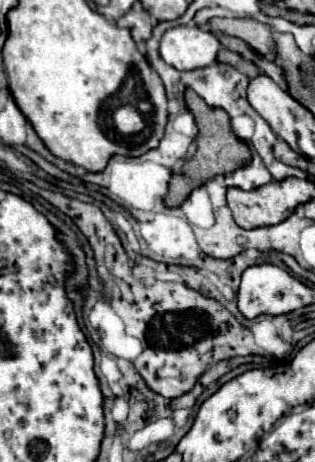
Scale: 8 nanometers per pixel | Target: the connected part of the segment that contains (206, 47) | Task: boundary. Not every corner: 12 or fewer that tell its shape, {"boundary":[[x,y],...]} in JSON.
{"boundary":[[196,25],[162,35],[162,59],[180,69],[216,61],[220,41]]}

